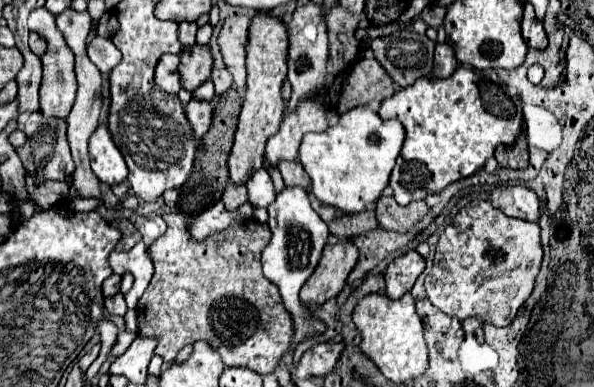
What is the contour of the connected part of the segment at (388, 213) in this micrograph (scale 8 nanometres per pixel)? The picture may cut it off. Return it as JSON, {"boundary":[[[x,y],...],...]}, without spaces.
{"boundary":[[[380,197],[376,203],[376,221],[384,231],[404,233],[410,231],[424,215],[428,213],[426,201],[414,201],[406,207],[400,207],[394,197]]]}

